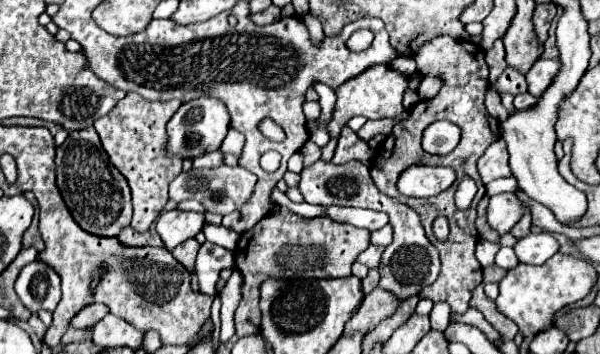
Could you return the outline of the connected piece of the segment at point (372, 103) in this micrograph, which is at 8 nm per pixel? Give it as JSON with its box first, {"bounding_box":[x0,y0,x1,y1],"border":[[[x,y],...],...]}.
{"bounding_box":[325,65,407,139],"border":[[[371,65],[365,69],[365,73],[359,73],[357,77],[345,81],[345,85],[339,85],[335,89],[337,101],[331,113],[331,119],[325,123],[325,129],[331,139],[339,137],[341,127],[347,124],[351,117],[363,115],[367,119],[387,119],[387,117],[397,117],[403,113],[403,93],[407,89],[407,77],[395,73],[389,65]]]}

